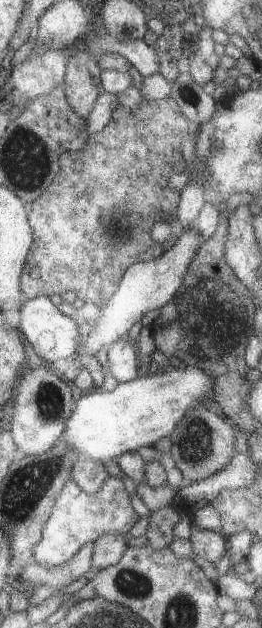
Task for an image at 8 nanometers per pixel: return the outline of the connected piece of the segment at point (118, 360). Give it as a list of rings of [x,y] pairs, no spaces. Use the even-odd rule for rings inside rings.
[[[125,337],[117,339],[107,347],[109,377],[115,377],[119,383],[133,381],[137,377],[139,365],[141,361],[137,359],[137,351]]]

